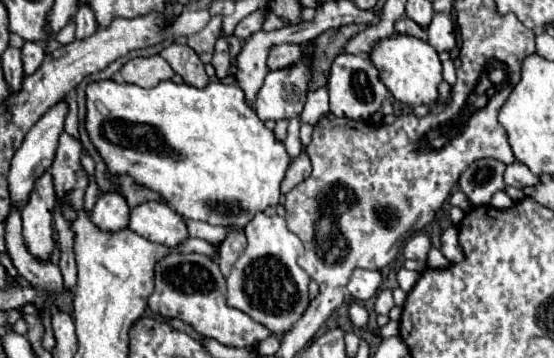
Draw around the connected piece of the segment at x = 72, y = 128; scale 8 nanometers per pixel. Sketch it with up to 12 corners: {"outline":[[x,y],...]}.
{"outline":[[67,96],[69,112],[65,118],[65,132],[79,138],[77,130],[77,100]]}

